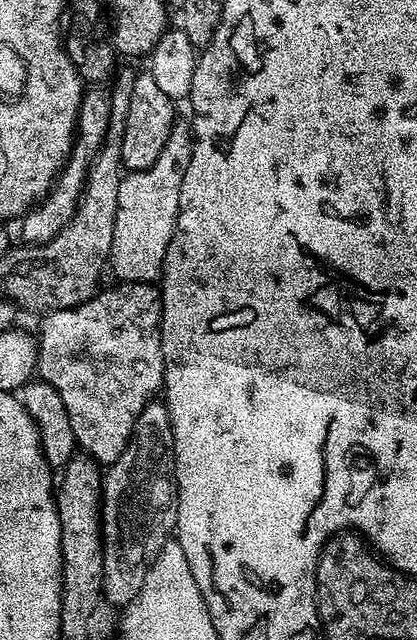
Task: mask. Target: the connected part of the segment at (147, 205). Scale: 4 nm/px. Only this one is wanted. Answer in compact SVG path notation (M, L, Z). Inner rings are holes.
M174 124L167 139L167 147L151 163L151 167L129 171L121 178L113 242L109 252L108 264L113 265L116 280L121 283L131 281L156 282L158 270L164 266L165 252L173 238L173 229L177 225L177 208L183 175L191 163L194 138L188 124Z

